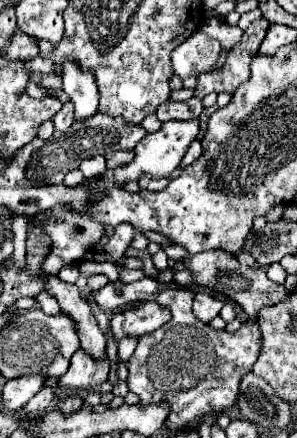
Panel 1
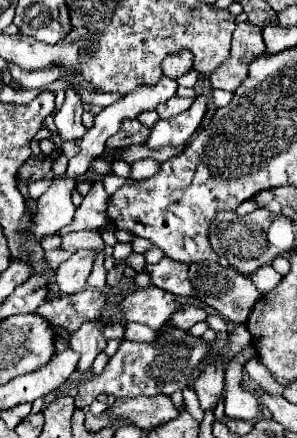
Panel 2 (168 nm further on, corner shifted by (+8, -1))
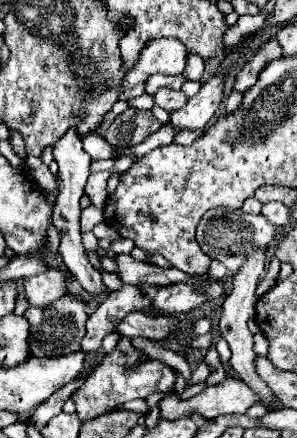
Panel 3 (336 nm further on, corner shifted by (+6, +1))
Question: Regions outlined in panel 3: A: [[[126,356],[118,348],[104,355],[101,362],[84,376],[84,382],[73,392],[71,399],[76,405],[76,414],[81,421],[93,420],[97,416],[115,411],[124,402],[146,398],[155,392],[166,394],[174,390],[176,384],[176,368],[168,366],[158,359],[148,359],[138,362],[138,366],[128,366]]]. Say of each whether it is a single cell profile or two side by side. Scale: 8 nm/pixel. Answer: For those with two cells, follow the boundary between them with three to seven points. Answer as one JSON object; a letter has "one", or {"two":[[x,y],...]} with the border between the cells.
{"A":"one"}

